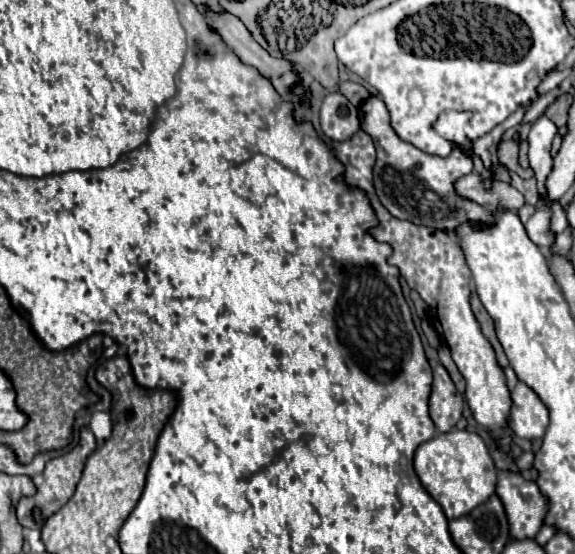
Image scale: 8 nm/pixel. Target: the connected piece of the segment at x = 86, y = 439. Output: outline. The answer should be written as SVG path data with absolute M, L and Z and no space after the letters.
M84 427L80 431L80 443L68 451L66 455L62 455L60 459L50 459L46 463L46 469L44 469L44 483L38 487L38 493L34 497L22 497L18 507L16 507L16 515L18 515L18 521L22 527L28 527L28 529L42 529L44 523L46 523L46 517L54 515L76 491L76 485L82 477L82 469L84 469L84 463L88 459L88 455L96 449L96 439L94 439L94 433Z

